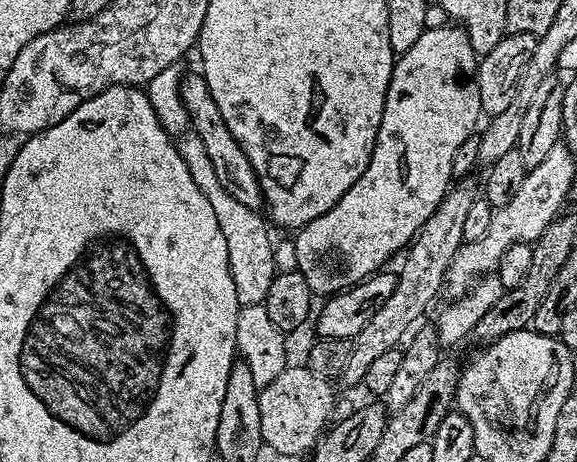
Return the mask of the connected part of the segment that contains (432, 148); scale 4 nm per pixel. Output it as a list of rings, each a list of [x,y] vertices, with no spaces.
[[[453,23],[445,24],[425,29],[420,39],[395,60],[384,99],[380,131],[376,135],[372,159],[368,167],[364,167],[364,175],[344,191],[340,203],[336,203],[332,211],[324,211],[320,219],[312,219],[312,223],[293,234],[294,261],[298,264],[295,266],[297,272],[304,275],[311,294],[333,295],[342,289],[351,289],[365,277],[379,272],[393,253],[401,254],[409,246],[428,215],[432,215],[444,199],[446,190],[451,188],[452,158],[464,139],[475,136],[479,128],[478,117],[483,116],[483,111],[476,76],[479,58],[468,43],[465,31]]]

